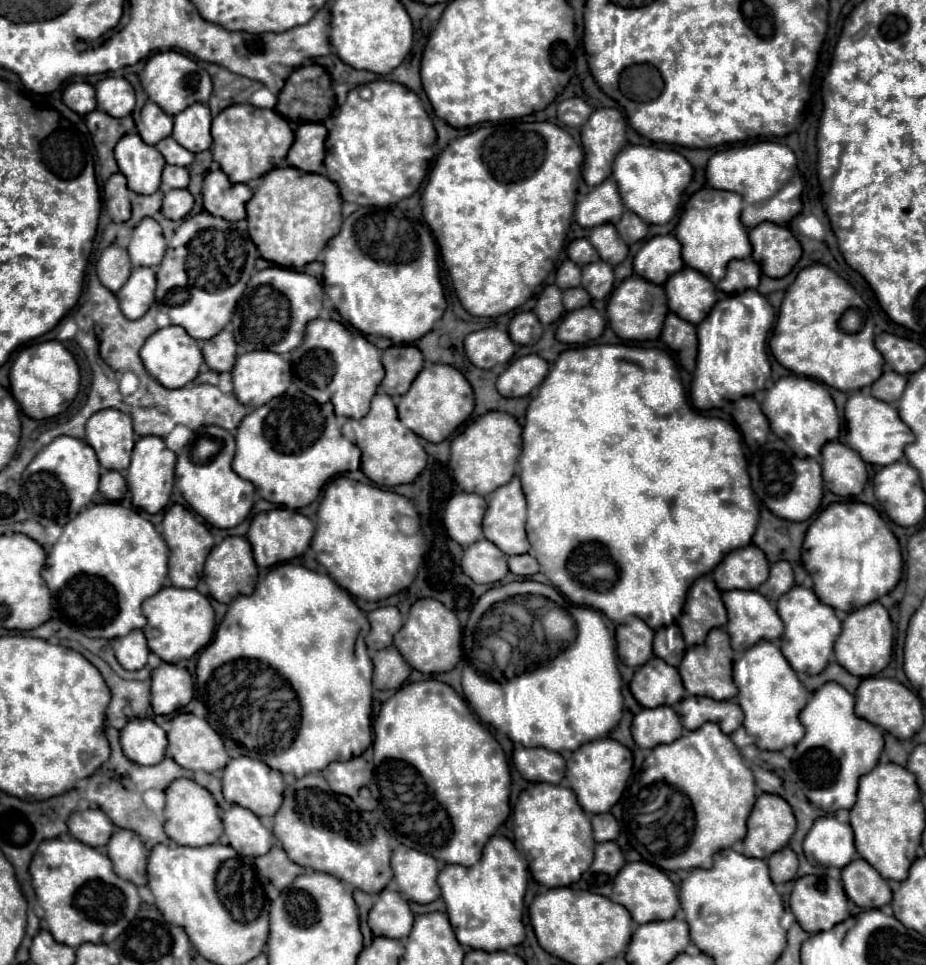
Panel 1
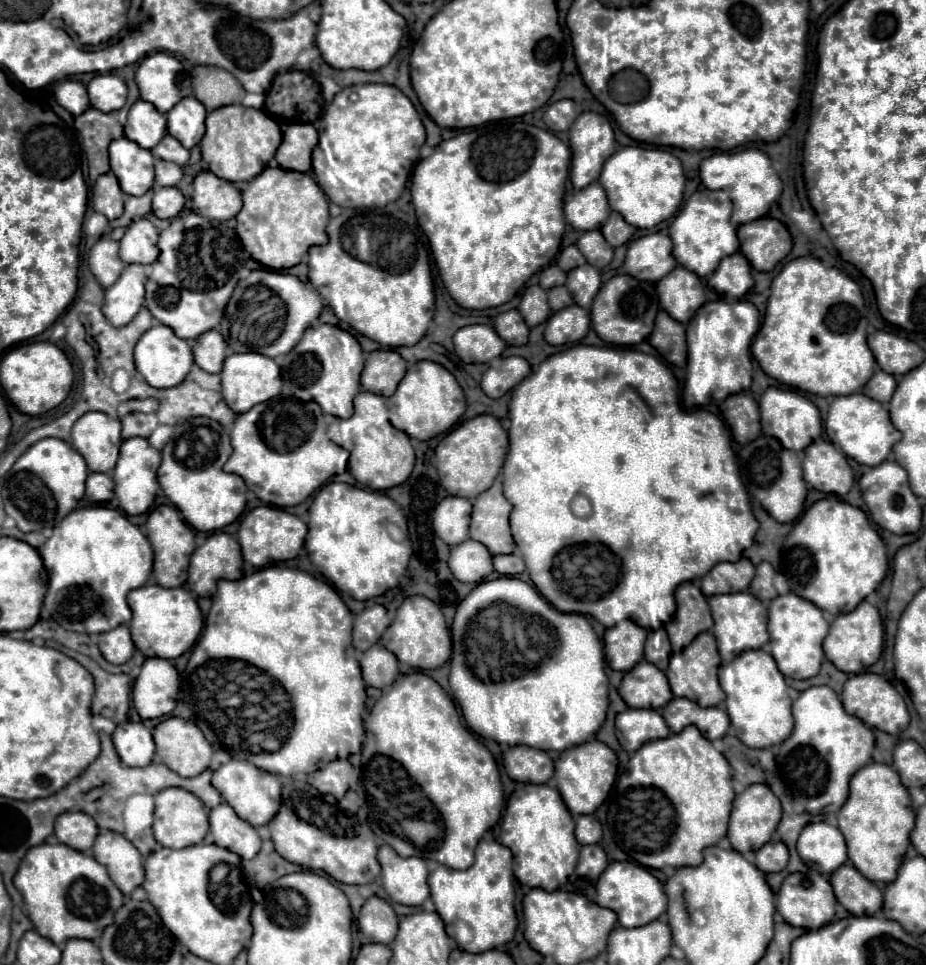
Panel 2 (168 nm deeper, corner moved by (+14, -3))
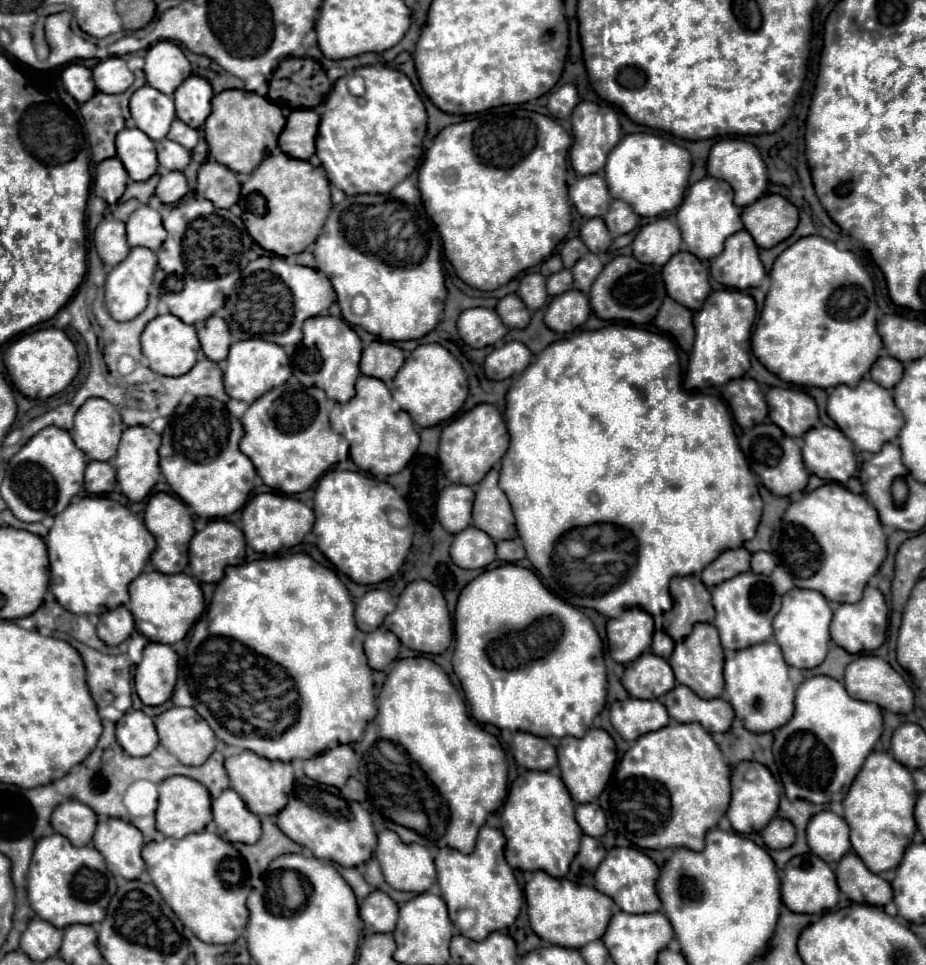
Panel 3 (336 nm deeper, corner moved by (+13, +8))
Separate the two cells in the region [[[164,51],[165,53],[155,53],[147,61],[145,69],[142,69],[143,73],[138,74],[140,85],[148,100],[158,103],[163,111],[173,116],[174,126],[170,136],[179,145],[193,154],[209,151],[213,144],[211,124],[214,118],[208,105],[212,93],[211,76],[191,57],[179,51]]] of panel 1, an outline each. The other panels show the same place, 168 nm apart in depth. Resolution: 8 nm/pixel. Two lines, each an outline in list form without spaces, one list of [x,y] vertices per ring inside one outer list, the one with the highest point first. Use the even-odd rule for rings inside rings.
[[[164,51],[165,53],[155,53],[147,61],[145,69],[142,69],[143,73],[138,74],[140,85],[148,100],[158,103],[163,111],[172,116],[178,115],[192,103],[208,103],[212,93],[212,79],[209,73],[191,57],[179,51]]]
[[[192,103],[190,107],[173,116],[174,126],[170,136],[193,154],[209,151],[213,144],[213,118],[208,103]]]

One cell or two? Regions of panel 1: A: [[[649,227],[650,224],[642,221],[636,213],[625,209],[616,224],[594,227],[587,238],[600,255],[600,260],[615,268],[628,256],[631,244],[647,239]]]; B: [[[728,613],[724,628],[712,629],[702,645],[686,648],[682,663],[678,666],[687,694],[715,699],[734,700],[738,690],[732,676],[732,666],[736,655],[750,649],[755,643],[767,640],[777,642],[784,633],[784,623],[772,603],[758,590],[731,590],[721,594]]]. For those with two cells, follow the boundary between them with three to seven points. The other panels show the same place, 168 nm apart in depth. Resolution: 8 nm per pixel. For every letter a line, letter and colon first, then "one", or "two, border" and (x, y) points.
A: two, border (614, 224), (618, 235), (628, 246)
B: two, border (725, 627), (725, 632), (729, 637), (729, 644), (735, 655)

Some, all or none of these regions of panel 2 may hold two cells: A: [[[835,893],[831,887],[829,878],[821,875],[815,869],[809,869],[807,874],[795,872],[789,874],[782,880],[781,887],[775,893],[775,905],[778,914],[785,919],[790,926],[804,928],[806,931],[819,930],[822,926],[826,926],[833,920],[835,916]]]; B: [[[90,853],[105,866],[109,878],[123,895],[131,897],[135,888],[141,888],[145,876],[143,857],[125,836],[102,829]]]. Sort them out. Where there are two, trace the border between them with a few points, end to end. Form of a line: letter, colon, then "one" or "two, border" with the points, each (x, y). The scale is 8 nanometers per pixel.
A: one
B: one

